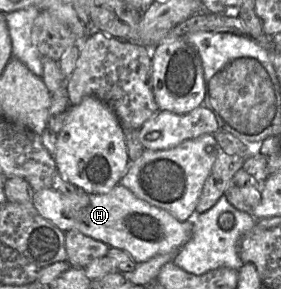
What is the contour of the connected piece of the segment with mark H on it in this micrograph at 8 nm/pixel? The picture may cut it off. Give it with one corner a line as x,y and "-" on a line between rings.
116,185
105,194
89,194
80,189
65,195
52,188
33,194
38,213
60,230
77,230
109,247
127,252
136,263
145,262
160,254
178,252
191,238
193,223
180,222
168,211
135,196
129,189

